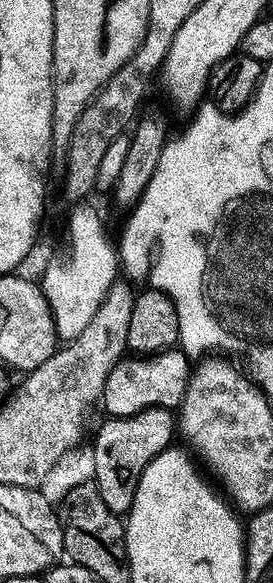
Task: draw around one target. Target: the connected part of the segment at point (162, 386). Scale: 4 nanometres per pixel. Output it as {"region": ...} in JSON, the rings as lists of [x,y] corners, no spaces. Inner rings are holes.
{"region":[[[181,350],[160,352],[157,356],[145,358],[124,358],[112,370],[106,383],[100,404],[106,407],[106,416],[115,420],[132,418],[144,410],[153,408],[181,409],[188,394],[192,360]],[[134,359],[134,360],[130,360]]]}

